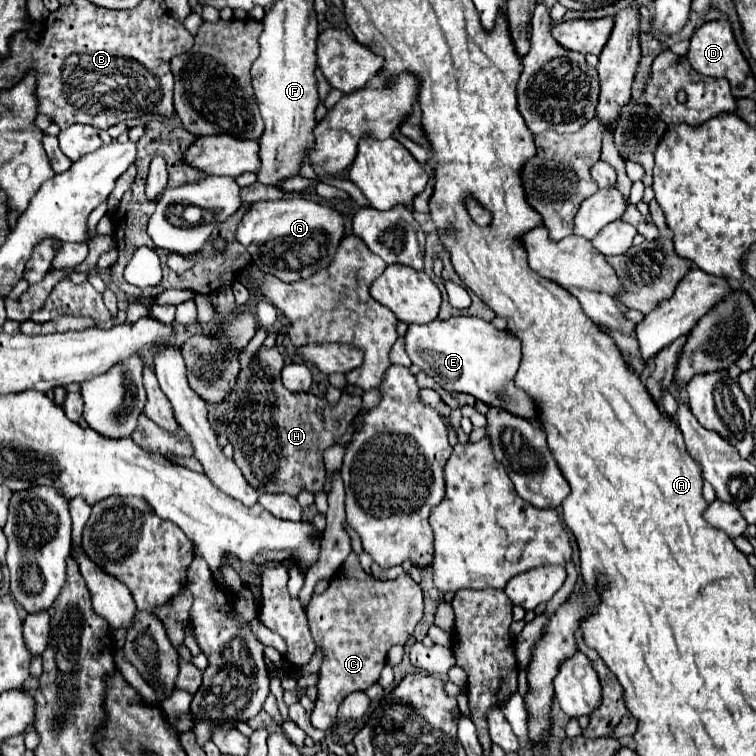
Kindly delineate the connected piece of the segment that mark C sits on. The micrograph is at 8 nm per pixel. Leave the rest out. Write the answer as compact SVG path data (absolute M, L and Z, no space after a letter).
M354 552L342 564L340 572L334 574L330 586L322 594L312 594L306 606L306 616L312 638L324 652L316 708L310 716L314 728L328 730L336 718L340 702L348 694L370 688L378 682L388 650L394 644L406 644L414 626L422 618L422 610L422 590L410 576L402 574L396 580L376 580L360 568Z

